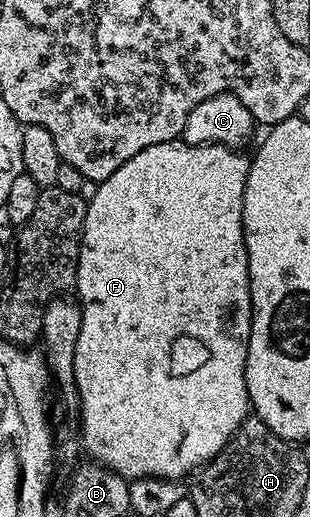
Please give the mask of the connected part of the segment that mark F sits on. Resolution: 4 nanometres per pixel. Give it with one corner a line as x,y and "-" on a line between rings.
183,140
154,144
138,156
126,160
104,182
99,183
92,198
87,199
88,211
84,217
84,232
80,235
80,263
77,268
77,292
80,300
81,331
78,332
77,347
74,351
74,380
77,384
77,396
79,398
78,417
80,416
80,436
82,450
88,453
87,457
101,466
110,468
115,474
121,474
129,480
133,478
170,478
183,479
183,474
191,475
199,471
201,467
211,462
213,456
231,440
234,432
249,417
250,403
248,389
246,388
246,356
248,355
248,341
250,340
250,328
252,327
252,293
250,292
250,276
248,275
248,249
244,243
244,221
242,220
242,208
244,207
244,189
248,179
249,159
240,155
239,149
231,146
192,146

